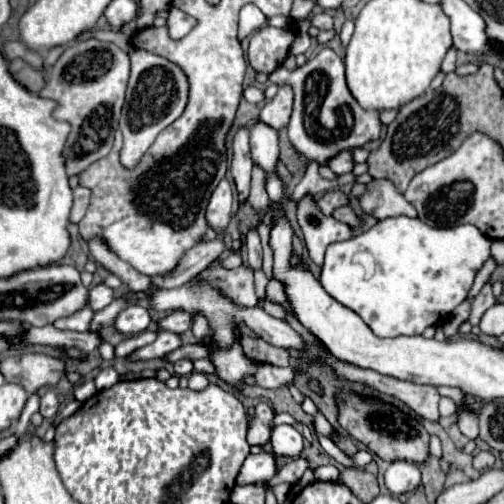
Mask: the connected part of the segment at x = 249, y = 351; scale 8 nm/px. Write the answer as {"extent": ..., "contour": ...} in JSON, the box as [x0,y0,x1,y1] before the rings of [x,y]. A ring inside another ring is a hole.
{"extent":[242,335,288,367],"contour":[[[248,335],[242,337],[242,345],[244,345],[244,353],[254,361],[254,363],[270,363],[278,367],[286,367],[288,365],[288,351],[276,345],[270,345],[266,341],[252,339]]]}

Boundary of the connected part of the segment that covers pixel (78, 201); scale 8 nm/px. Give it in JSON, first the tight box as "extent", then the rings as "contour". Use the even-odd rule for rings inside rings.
{"extent":[70,185,90,223],"contour":[[[78,185],[78,187],[74,189],[74,207],[72,207],[70,221],[78,223],[78,221],[84,217],[84,213],[86,213],[88,205],[90,205],[90,189],[86,189],[86,187]]]}

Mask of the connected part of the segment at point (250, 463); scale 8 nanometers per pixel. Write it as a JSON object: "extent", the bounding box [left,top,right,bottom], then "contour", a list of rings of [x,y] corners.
{"extent":[236,453,276,485],"contour":[[[258,453],[258,455],[248,455],[236,483],[238,485],[252,485],[252,483],[262,483],[266,479],[272,479],[276,475],[276,463],[274,455],[270,453]]]}

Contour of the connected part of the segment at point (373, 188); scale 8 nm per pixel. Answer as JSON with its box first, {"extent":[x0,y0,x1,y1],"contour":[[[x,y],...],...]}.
{"extent":[360,179,416,219],"contour":[[[372,179],[366,185],[364,201],[360,199],[360,209],[372,217],[386,219],[386,217],[396,217],[396,215],[406,215],[406,217],[416,217],[414,205],[410,205],[402,193],[394,187],[392,181],[388,179]]]}

